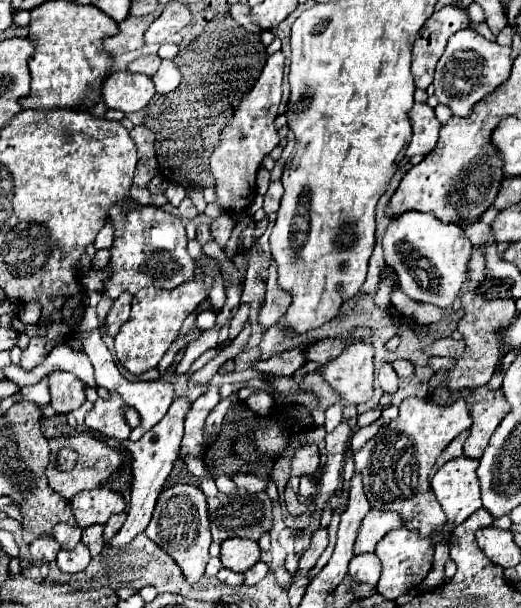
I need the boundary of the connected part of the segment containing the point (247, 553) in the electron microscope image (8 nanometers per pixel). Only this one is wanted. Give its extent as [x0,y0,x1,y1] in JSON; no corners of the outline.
[221,537,259,573]

